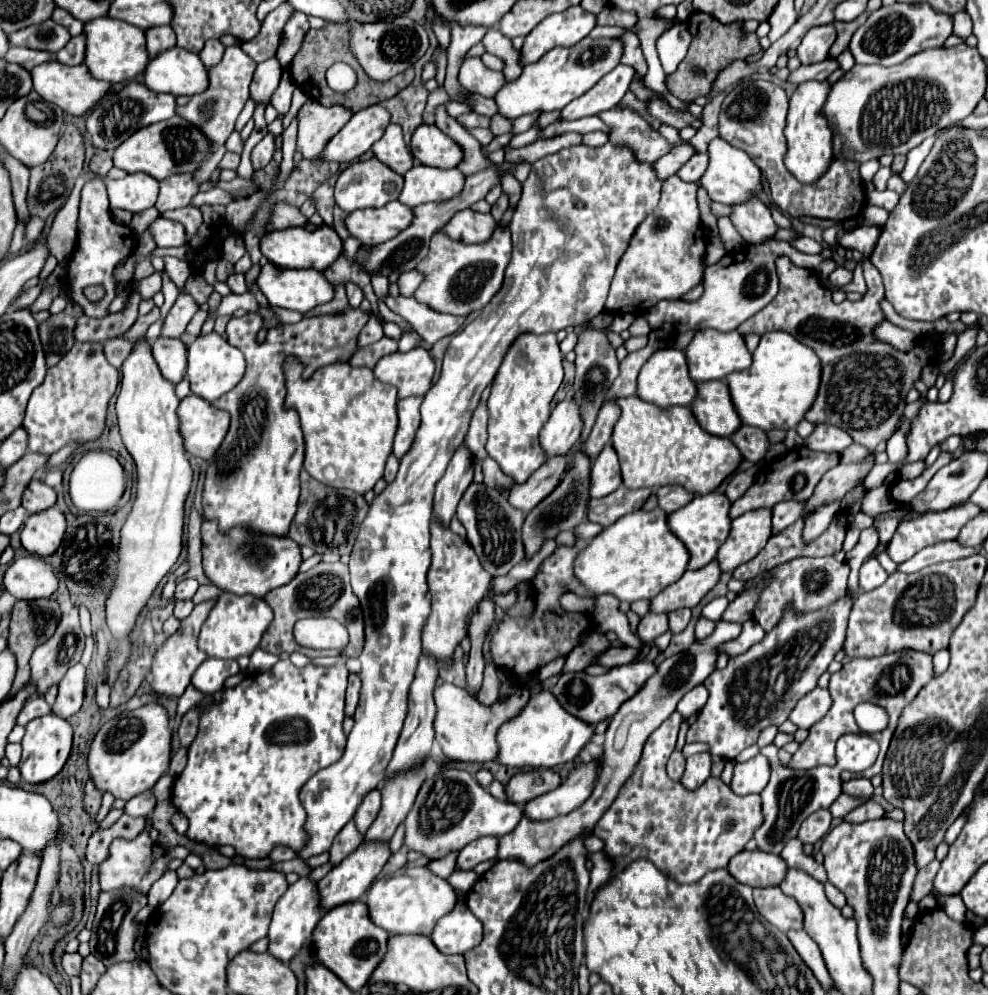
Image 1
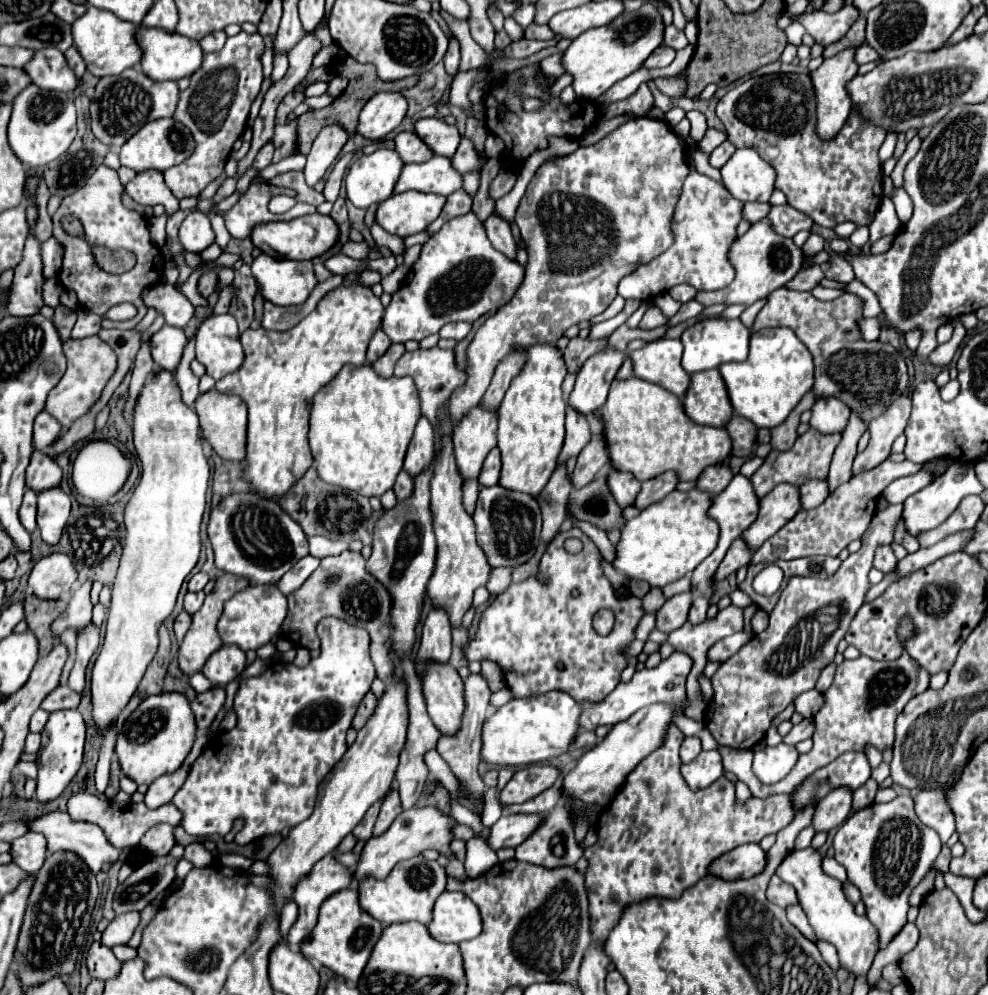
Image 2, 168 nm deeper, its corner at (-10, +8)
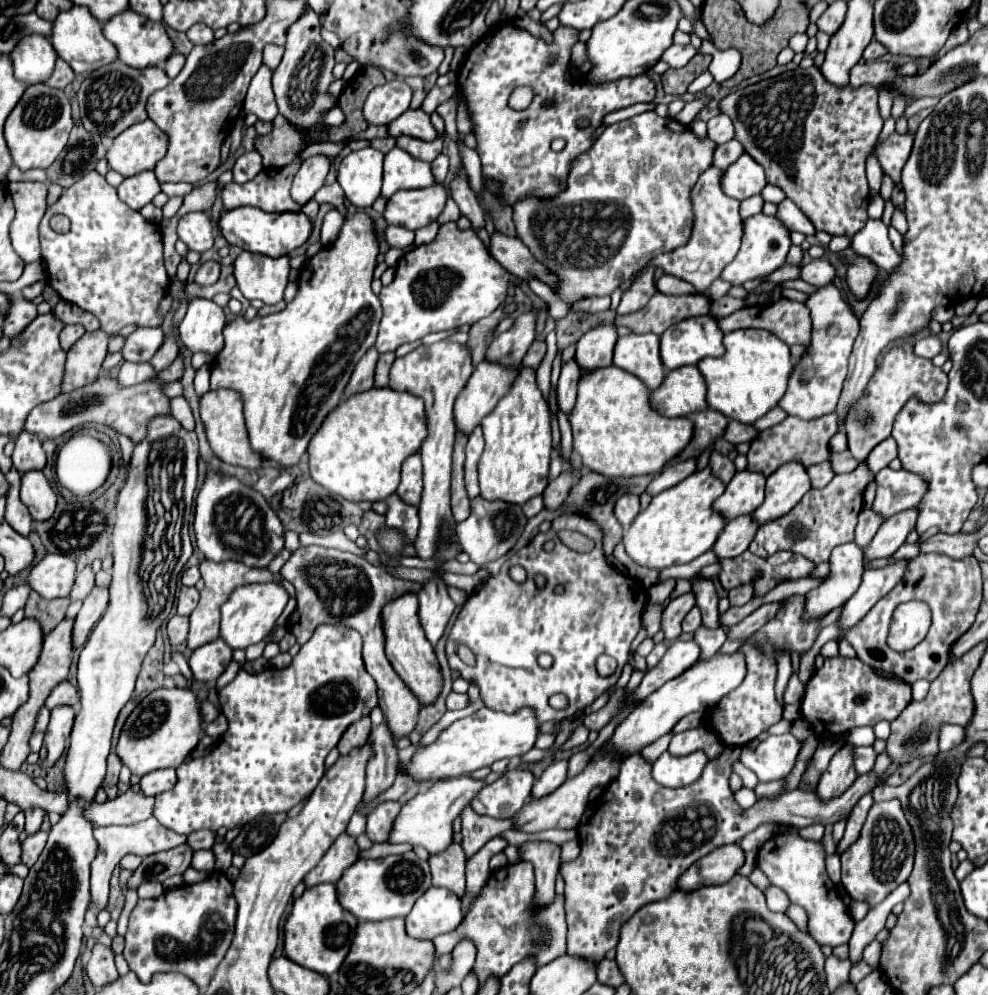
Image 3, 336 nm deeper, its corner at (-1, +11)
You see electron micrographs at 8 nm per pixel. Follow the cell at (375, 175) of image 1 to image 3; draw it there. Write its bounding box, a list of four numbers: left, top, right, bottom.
[337,147,385,207]

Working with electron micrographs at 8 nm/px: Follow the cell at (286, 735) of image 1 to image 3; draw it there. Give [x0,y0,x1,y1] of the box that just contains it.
[153,625,379,833]

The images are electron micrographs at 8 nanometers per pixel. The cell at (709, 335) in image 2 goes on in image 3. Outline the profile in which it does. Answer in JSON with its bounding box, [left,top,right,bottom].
[659,317,723,371]

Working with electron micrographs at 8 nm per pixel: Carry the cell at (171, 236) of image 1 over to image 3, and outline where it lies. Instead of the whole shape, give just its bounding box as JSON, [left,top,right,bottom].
[177,213,213,253]

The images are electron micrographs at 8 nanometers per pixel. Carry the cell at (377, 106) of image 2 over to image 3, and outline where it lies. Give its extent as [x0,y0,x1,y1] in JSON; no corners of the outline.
[365,81,411,125]

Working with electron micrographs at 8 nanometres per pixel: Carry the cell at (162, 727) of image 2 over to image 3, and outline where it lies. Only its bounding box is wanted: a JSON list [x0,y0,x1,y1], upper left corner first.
[117,689,203,777]

